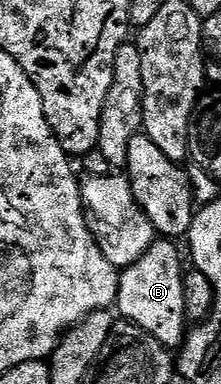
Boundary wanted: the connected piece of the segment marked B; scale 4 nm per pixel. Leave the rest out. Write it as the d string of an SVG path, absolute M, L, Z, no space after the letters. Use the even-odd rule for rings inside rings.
M155 240L135 260L135 264L122 269L117 283L116 309L120 317L135 323L166 348L177 348L187 333L187 278L181 274L181 254L173 240Z

